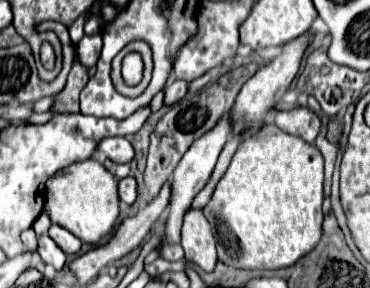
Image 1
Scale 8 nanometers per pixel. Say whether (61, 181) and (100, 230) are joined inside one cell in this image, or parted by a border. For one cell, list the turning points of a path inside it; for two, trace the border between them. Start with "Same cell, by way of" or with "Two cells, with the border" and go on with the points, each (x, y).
Same cell, by way of (77, 205)

